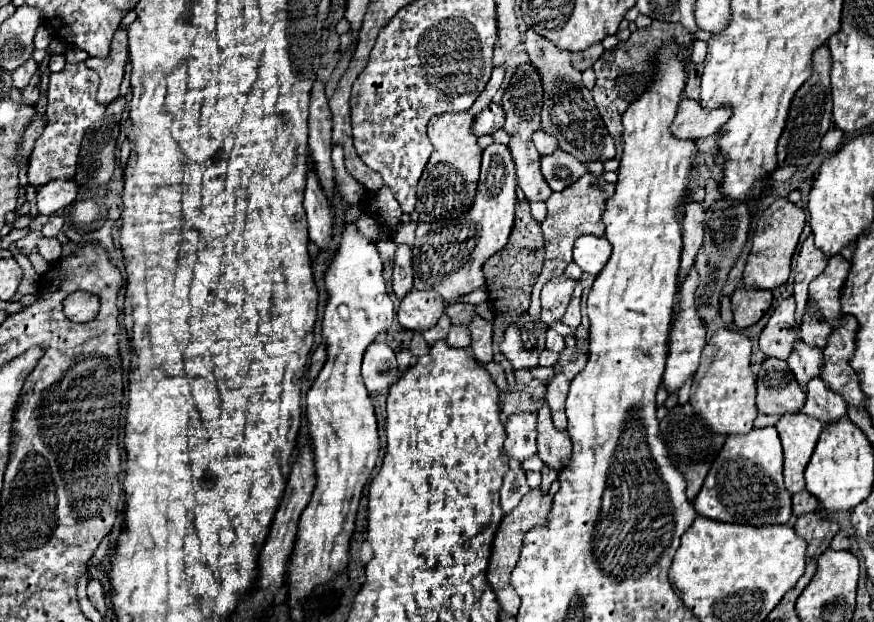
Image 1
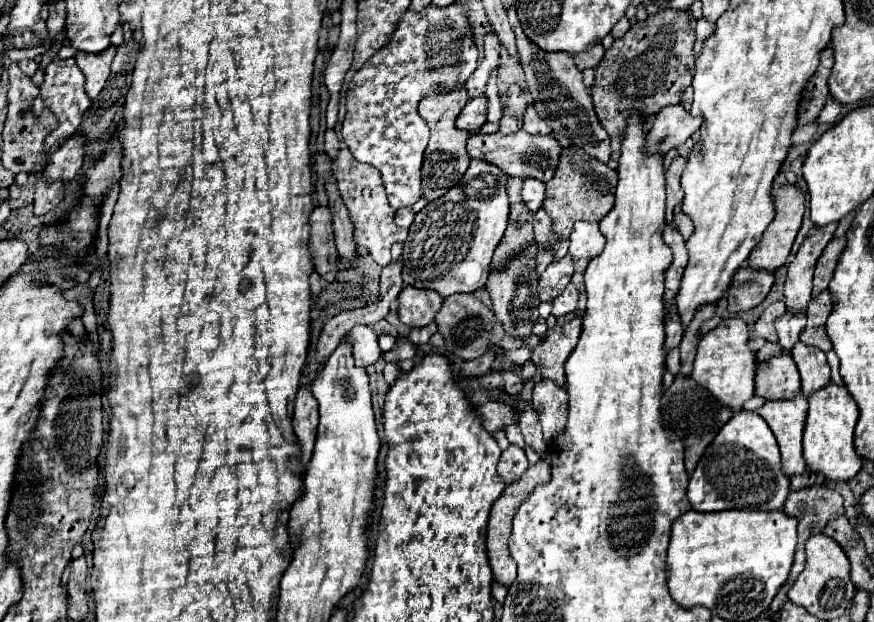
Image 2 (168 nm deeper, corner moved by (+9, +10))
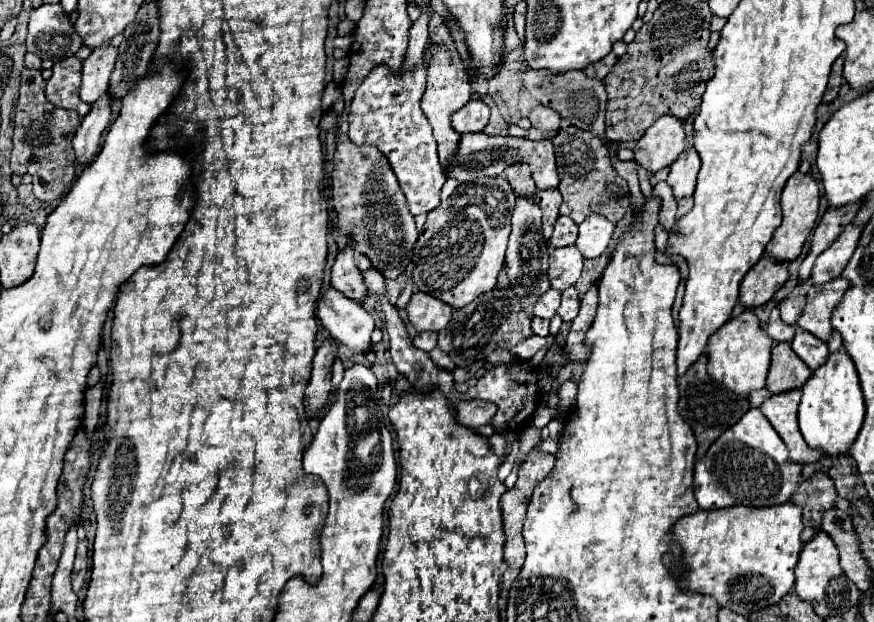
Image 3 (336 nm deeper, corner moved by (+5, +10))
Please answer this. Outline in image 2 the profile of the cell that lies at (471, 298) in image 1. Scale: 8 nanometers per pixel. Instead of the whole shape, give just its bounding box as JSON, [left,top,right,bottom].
[484,244,540,338]

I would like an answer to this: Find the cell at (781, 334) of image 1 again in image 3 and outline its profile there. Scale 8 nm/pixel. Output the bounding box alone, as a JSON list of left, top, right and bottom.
[766,308,794,342]

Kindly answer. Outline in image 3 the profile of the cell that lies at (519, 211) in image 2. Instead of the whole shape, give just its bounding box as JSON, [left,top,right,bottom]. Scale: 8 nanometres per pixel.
[506,162,536,196]

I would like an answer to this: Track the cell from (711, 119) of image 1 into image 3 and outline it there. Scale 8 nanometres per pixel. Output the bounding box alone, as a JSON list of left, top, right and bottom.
[634,116,686,174]

